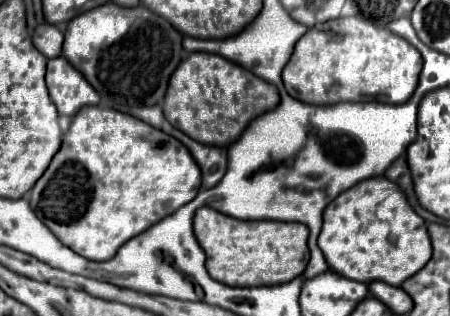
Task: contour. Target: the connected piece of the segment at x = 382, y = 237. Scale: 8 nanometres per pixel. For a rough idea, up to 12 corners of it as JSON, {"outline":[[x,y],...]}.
{"outline":[[383,176],[323,212],[333,272],[401,286],[431,260],[425,220]]}

